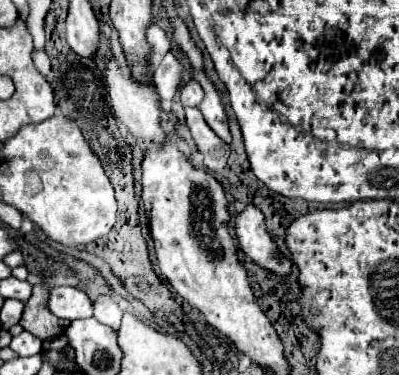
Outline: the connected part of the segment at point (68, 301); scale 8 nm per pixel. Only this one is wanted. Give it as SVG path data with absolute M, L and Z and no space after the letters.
M59 286L49 290L47 308L57 318L65 320L77 320L77 318L91 318L93 306L85 292L71 288L71 286Z

